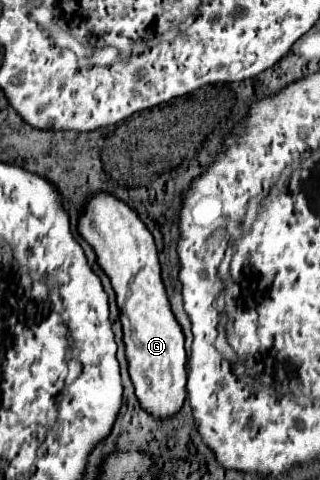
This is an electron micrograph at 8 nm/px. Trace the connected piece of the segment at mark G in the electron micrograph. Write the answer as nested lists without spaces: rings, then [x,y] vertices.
[[[95,195],[95,199],[87,203],[87,209],[79,219],[79,233],[93,247],[99,267],[111,279],[117,295],[129,377],[139,405],[155,419],[169,421],[185,403],[187,353],[183,347],[185,337],[181,325],[177,323],[165,295],[153,235],[135,211],[125,203],[119,203],[119,199],[111,199],[111,195]]]

